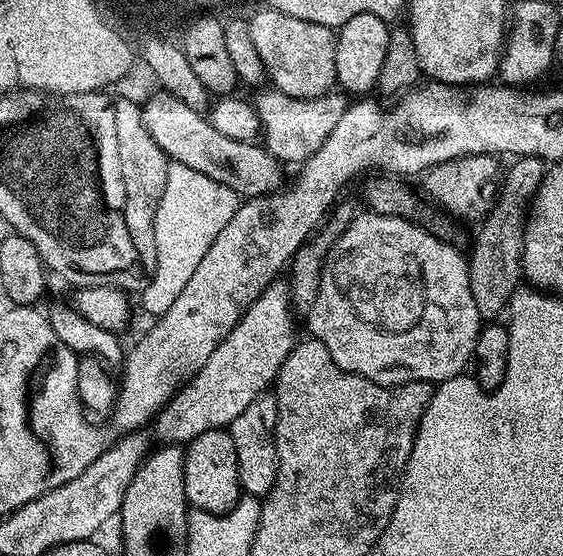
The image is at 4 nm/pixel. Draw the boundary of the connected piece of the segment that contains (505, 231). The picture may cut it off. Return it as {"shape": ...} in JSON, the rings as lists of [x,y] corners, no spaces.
{"shape":[[[537,155],[518,156],[512,163],[506,175],[504,172],[493,206],[478,224],[480,227],[469,252],[471,295],[483,321],[496,320],[500,316],[498,314],[508,308],[509,299],[520,284],[525,208],[547,170],[545,161]]]}

